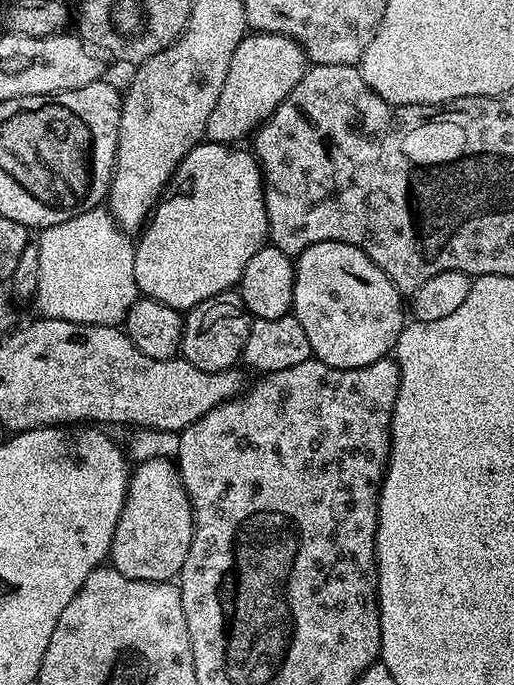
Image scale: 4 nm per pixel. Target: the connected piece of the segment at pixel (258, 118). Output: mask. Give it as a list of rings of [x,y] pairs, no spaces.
[[[257,32],[246,34],[242,42],[238,42],[238,50],[234,50],[234,58],[230,58],[230,70],[226,70],[226,82],[222,82],[222,94],[218,94],[218,102],[214,102],[214,110],[210,110],[210,118],[206,118],[205,137],[214,144],[235,145],[243,136],[251,137],[256,129],[302,82],[308,73],[310,61],[302,46],[288,36],[273,32]]]

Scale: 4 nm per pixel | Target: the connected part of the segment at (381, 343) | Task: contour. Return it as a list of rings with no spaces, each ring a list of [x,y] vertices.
[[[333,240],[330,242],[318,242],[314,246],[302,250],[299,256],[295,257],[294,263],[296,266],[296,273],[294,274],[294,298],[292,299],[291,315],[296,316],[298,322],[302,322],[302,330],[306,330],[306,338],[310,341],[310,350],[315,359],[320,360],[326,366],[350,370],[351,368],[370,366],[370,362],[383,360],[393,349],[395,349],[398,338],[402,334],[402,330],[406,323],[406,317],[404,317],[404,304],[400,301],[400,299],[402,299],[402,293],[400,289],[396,287],[396,283],[393,282],[363,250],[350,246],[349,244],[343,244],[342,242],[334,242]]]

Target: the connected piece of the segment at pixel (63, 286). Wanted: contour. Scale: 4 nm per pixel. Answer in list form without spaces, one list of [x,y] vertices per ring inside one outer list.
[[[107,207],[86,210],[78,214],[78,218],[70,218],[70,222],[43,229],[39,236],[35,241],[38,246],[38,286],[34,305],[40,311],[37,313],[49,320],[69,320],[75,324],[119,325],[141,291],[134,278],[136,250],[133,239],[116,225],[116,219]]]

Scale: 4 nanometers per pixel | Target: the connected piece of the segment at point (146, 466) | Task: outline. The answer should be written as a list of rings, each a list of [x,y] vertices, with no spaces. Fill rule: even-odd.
[[[162,458],[139,461],[131,473],[122,514],[114,530],[111,567],[135,580],[175,581],[186,562],[186,554],[190,554],[193,531],[192,499],[180,481],[179,467]]]

